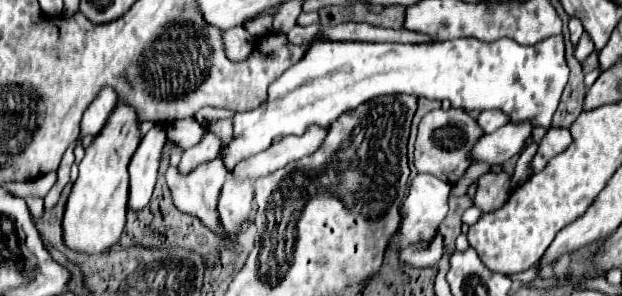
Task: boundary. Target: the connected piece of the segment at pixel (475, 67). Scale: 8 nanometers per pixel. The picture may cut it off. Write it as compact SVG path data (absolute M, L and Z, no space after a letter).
M563 34L549 36L533 46L521 46L511 38L499 38L495 42L483 42L477 38L455 38L445 42L429 44L373 44L373 42L335 42L327 38L313 38L303 58L293 64L281 78L269 86L267 100L243 114L233 118L233 140L223 150L227 168L233 170L237 162L267 150L273 138L297 134L301 136L309 126L329 126L343 112L355 110L355 106L385 94L411 94L429 100L451 100L453 108L463 110L489 110L497 108L509 116L511 122L533 120L537 126L549 128L551 116L557 110L561 92L569 78L569 66L565 62Z

